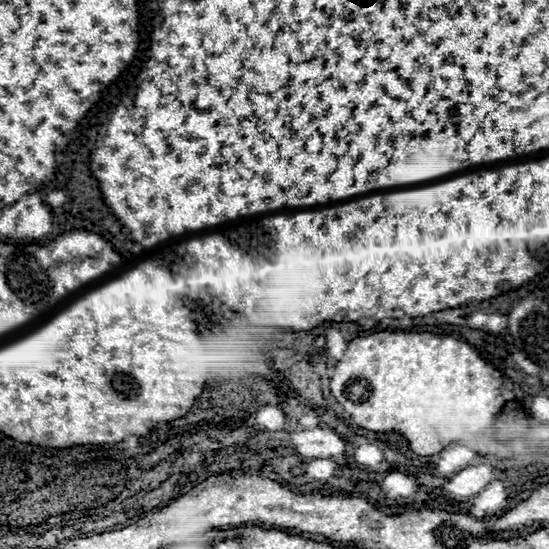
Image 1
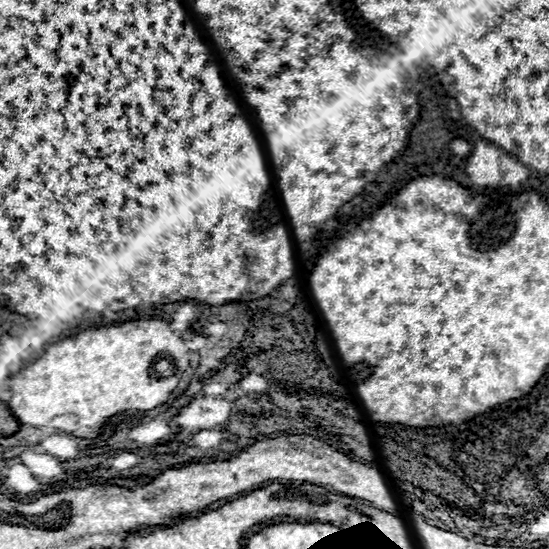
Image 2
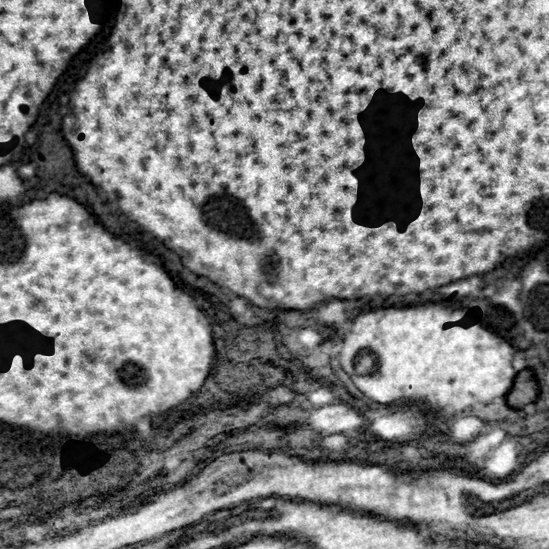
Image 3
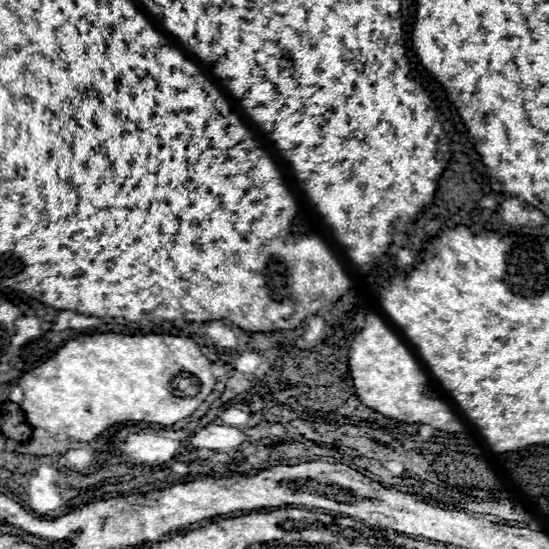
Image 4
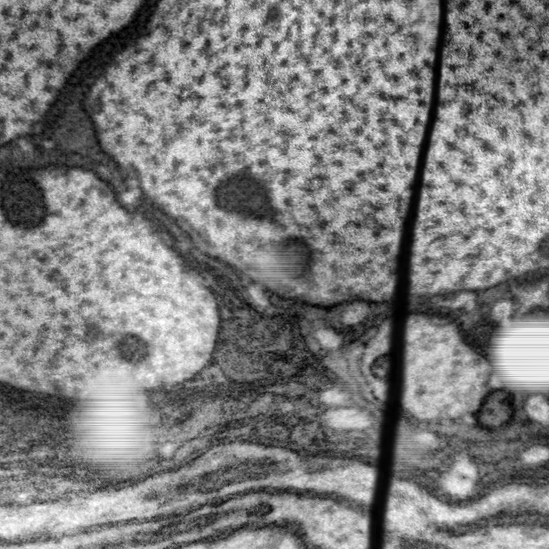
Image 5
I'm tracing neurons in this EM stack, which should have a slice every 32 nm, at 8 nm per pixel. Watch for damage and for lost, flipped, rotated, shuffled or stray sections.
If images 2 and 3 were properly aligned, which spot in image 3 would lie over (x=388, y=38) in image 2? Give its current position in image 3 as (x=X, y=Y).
(x=78, y=51)

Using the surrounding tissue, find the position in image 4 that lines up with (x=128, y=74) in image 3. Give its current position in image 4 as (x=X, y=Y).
(x=390, y=102)

